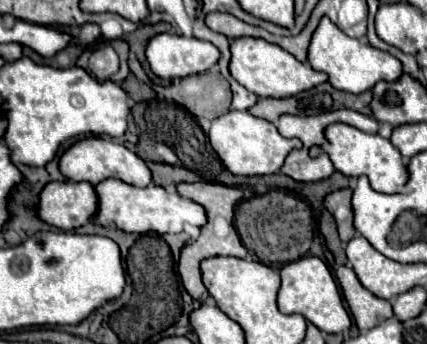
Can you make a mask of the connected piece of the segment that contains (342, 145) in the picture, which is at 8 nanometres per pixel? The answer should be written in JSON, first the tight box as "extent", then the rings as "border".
{"extent":[309,122,407,194],"border":[[[335,122],[325,128],[325,144],[321,148],[319,146],[311,148],[309,154],[311,154],[311,158],[317,158],[319,154],[327,154],[331,158],[335,170],[339,170],[345,176],[357,178],[357,176],[365,174],[371,182],[371,188],[377,192],[385,192],[385,194],[403,192],[405,180],[407,180],[403,158],[393,148],[393,144],[389,140],[381,138],[379,134],[367,134],[367,132],[361,132],[349,124]]]}

